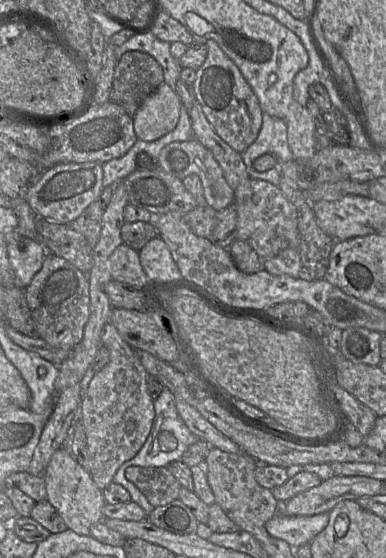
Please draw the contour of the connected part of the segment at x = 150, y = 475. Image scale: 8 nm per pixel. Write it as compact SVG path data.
M132 466L127 469L126 478L142 492L154 508L178 499L182 487L165 466Z

